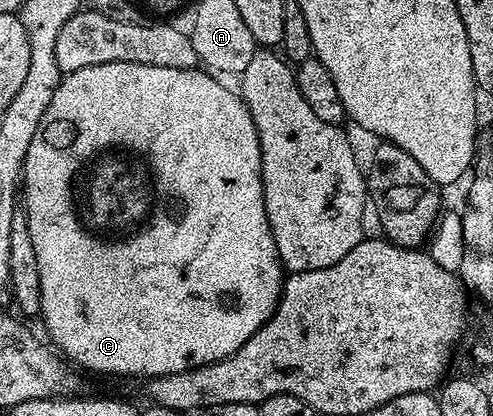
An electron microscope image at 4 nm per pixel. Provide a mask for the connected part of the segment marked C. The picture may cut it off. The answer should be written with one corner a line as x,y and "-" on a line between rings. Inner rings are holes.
109,62
101,66
85,66
85,70
66,73
60,79
57,90
53,94
53,102
49,102
49,106
37,126
37,134
33,134
33,142
29,142
29,150
23,159
21,203
23,203
27,211
29,235
33,237
33,246
37,253
37,274
41,280
41,310
39,311
39,316
41,317
41,321
43,320
44,326
47,327
48,334
51,335
52,341
50,340
50,343
72,365
78,366
80,369
88,368
91,372
104,372
107,376
143,376
142,378
150,378
152,376
168,376
169,374
177,374
178,372
188,372
194,368
200,368
206,364
212,364
218,360
229,358
234,352
241,350
241,346
245,346
245,342
249,342
249,338
253,338
253,334
257,334
257,330
261,330
261,326
265,326
267,319
274,314
275,307
279,304
279,295
283,293
285,269
283,263
279,261
277,246
273,242
273,234
269,230
269,218
265,214
263,167
261,166
261,146
257,138
257,126
253,122
253,118
249,114
246,104
243,103
240,93
235,90
230,92
222,83
226,84
222,79
212,75
210,71
200,70
198,67
166,68
165,66
141,66
133,62
-
106,148
128,148
131,152
139,152
140,158
147,163
147,176
151,179
151,185
144,192
139,192
134,196
127,189
127,180
123,177
122,166
119,164
103,164
99,168
99,192
95,188
91,188
87,192
87,196
91,200
95,200
99,196
99,205
95,208
96,214
99,215
99,220
79,220
79,212
75,209
75,175
82,170
83,163
86,160
93,159
98,152
103,152

